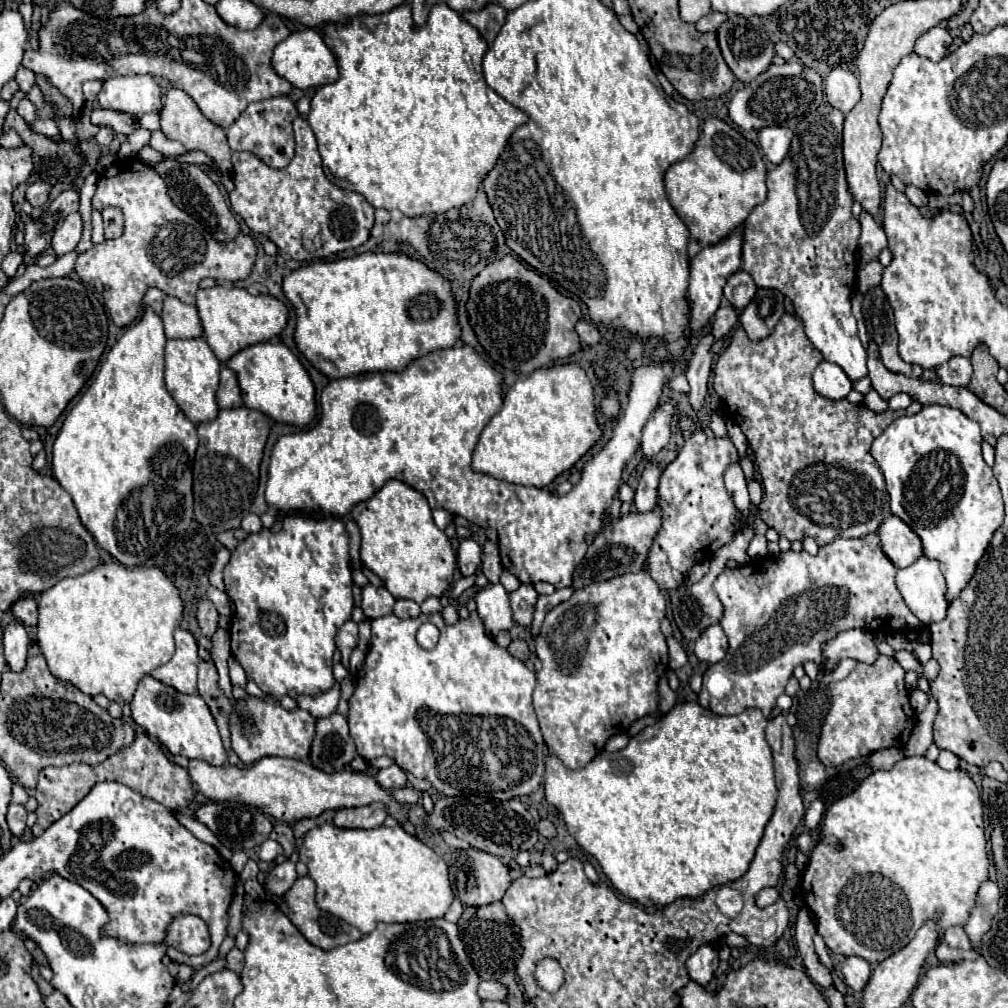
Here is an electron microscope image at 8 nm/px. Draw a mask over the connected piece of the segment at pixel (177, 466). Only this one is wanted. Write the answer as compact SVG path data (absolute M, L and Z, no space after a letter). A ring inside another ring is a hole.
M145 307L141 319L131 329L127 329L117 339L117 343L111 347L111 351L107 353L105 361L99 367L101 371L95 375L93 383L83 393L83 397L79 399L79 403L65 417L63 427L61 427L59 435L55 439L55 445L53 445L53 477L73 497L73 503L75 503L75 509L79 513L81 523L87 527L87 531L95 537L95 541L105 551L109 551L119 563L129 565L129 567L143 565L145 559L153 557L171 535L185 531L191 525L191 521L193 521L193 493L191 493L191 483L193 483L193 457L195 457L195 451L197 451L197 427L185 417L185 413L177 407L177 403L173 401L173 397L169 395L169 391L165 387L165 381L163 381L165 343L167 343L167 337L163 333L161 319L157 317L157 313L151 307Z

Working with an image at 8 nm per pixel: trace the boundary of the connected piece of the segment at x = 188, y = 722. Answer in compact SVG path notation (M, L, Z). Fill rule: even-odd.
M145 675L137 683L137 691L131 705L131 719L155 737L171 755L183 755L187 759L201 759L209 765L225 765L227 753L223 749L217 725L209 713L207 703L199 695L183 695L173 687Z

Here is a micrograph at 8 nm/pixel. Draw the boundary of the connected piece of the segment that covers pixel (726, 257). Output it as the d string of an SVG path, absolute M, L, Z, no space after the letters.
M741 227L735 229L727 239L723 239L717 245L701 249L693 259L691 259L691 279L689 279L689 291L687 297L691 301L691 331L697 333L701 331L707 323L709 317L715 315L715 311L721 305L723 297L723 287L725 281L731 273L735 273L741 267Z

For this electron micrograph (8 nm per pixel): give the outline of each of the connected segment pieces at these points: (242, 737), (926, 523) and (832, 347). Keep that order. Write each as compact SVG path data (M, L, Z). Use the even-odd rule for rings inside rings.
M249 695L233 703L233 709L229 715L231 745L245 767L251 767L263 757L291 757L299 761L309 759L309 747L313 743L315 723L317 719L311 717L307 711L305 715L299 709L287 711L275 701L265 701Z
M925 405L911 417L895 419L871 447L871 455L885 475L893 515L903 519L921 537L923 555L941 563L941 573L947 579L947 601L953 601L969 583L977 561L983 557L993 533L1003 523L1001 491L991 467L981 457L981 441L979 425L961 411L943 405Z
M831 105L817 107L815 113L805 117L795 131L791 149L783 163L767 173L767 201L757 205L743 225L743 269L753 277L757 287L781 289L787 293L795 307L795 315L803 321L805 335L823 353L825 361L837 363L847 377L855 383L867 375L867 353L857 337L857 323L851 313L851 295L857 279L857 247L859 247L859 221L851 213L853 197L849 193L845 167L843 167L843 113ZM791 261L789 269L783 271L785 263Z

